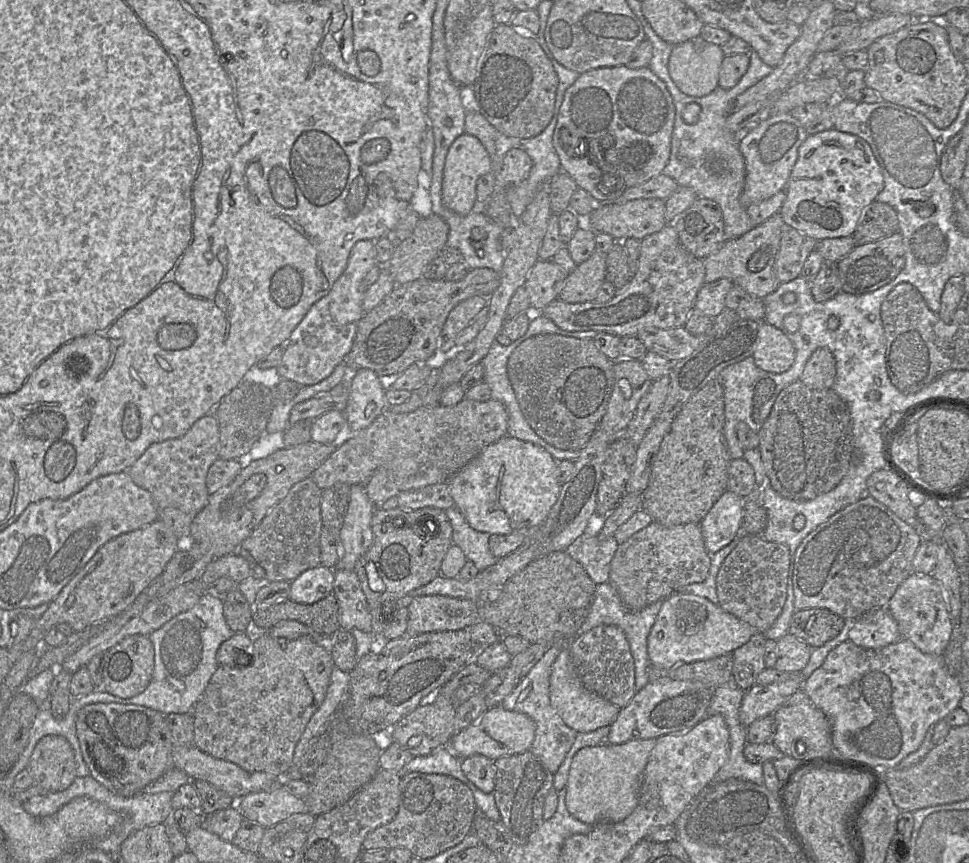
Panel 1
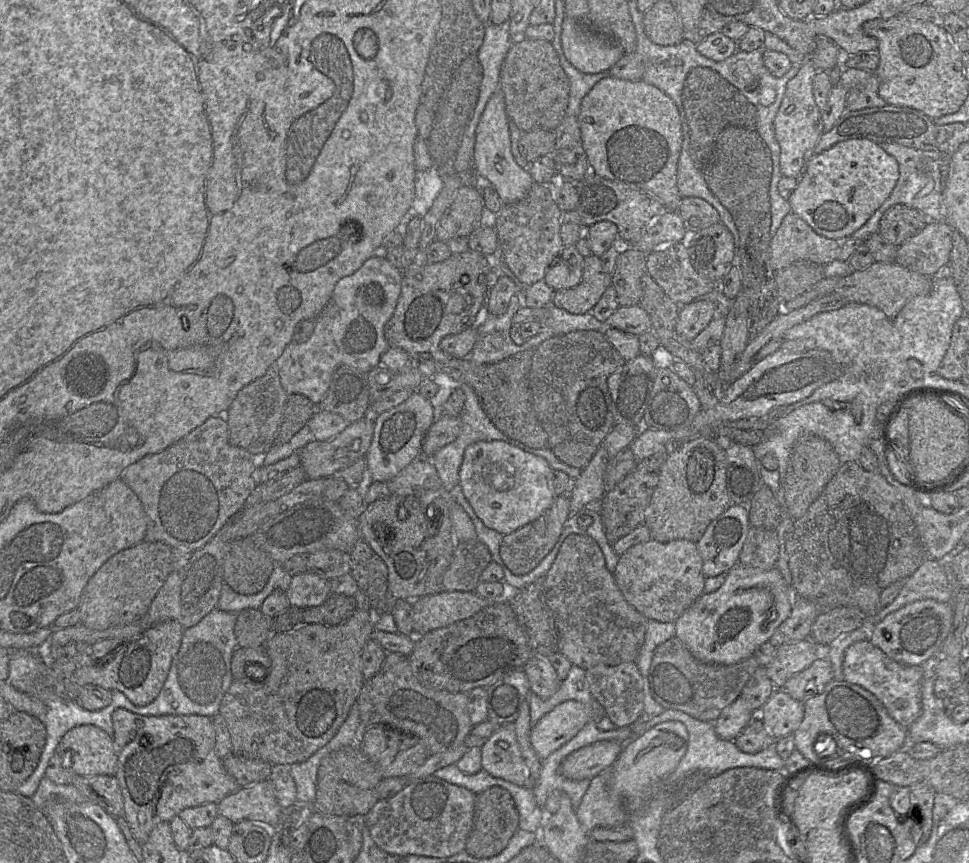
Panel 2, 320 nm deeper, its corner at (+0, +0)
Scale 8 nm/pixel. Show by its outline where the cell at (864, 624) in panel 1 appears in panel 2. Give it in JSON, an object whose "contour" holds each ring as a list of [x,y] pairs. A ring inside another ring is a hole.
{"contour":[[[933,599],[917,600],[888,614],[877,623],[870,632],[869,641],[898,663],[921,665],[940,652],[952,626],[953,615],[950,603]]]}

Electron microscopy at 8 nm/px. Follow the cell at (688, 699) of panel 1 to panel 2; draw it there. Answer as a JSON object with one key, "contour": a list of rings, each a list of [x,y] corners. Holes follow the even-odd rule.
{"contour":[[[602,740],[582,747],[563,759],[559,773],[570,780],[592,779],[613,765],[623,746],[616,741]]]}

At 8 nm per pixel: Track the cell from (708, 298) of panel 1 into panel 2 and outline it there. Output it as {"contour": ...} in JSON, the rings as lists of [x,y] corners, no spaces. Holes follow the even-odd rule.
{"contour":[[[697,299],[680,306],[676,331],[683,338],[692,341],[705,329],[716,315],[715,304],[707,299]]]}

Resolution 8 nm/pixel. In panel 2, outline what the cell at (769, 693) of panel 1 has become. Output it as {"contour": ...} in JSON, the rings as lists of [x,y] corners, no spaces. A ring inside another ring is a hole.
{"contour":[[[739,696],[715,720],[716,734],[721,739],[734,741],[754,718],[754,713],[748,703]]]}

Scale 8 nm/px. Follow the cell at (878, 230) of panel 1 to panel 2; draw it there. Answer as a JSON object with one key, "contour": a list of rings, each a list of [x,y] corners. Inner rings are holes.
{"contour":[[[905,204],[889,207],[880,219],[878,233],[899,246],[919,233],[930,220],[920,210]]]}

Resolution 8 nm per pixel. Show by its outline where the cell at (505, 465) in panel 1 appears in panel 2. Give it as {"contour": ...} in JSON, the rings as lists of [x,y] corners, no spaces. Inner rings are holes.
{"contour":[[[503,441],[469,445],[459,469],[459,484],[467,501],[484,525],[508,535],[537,519],[553,503],[552,472],[548,462]]]}

